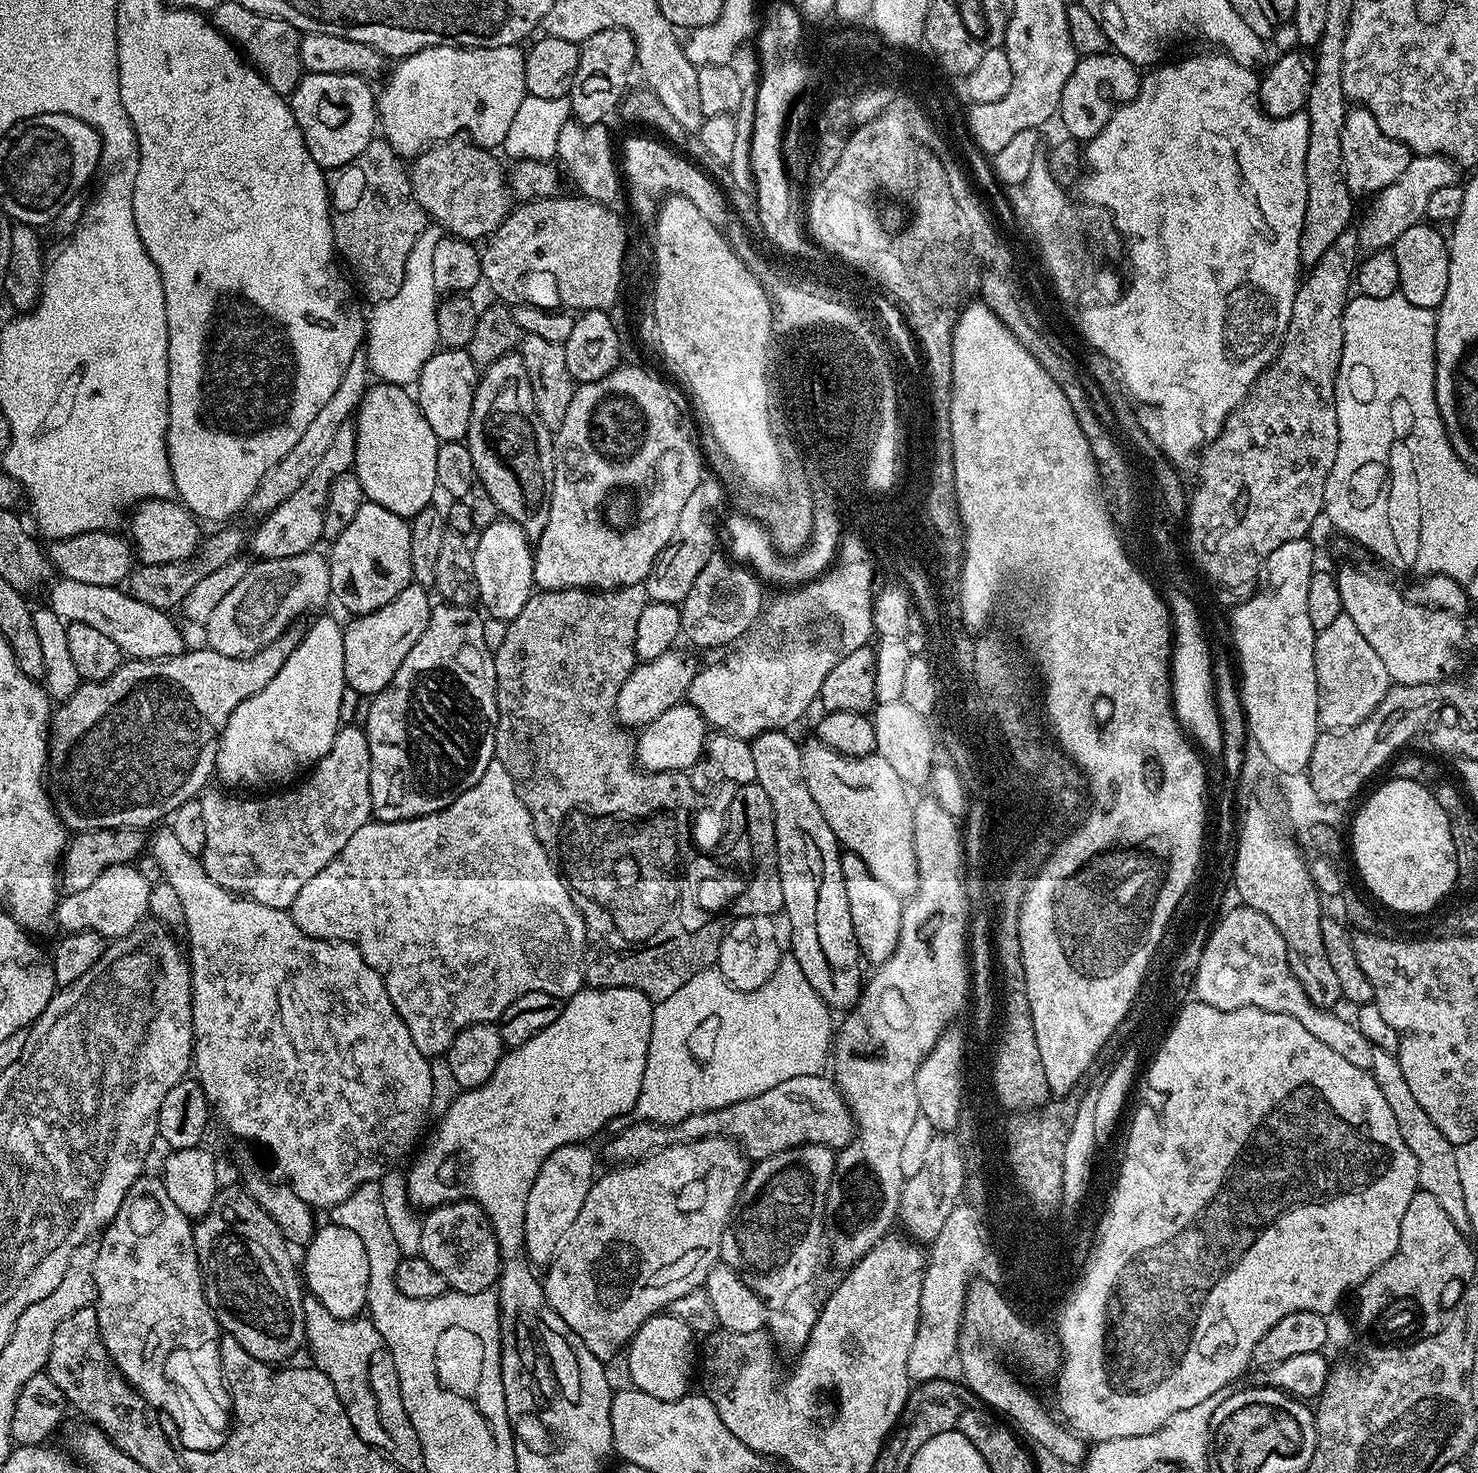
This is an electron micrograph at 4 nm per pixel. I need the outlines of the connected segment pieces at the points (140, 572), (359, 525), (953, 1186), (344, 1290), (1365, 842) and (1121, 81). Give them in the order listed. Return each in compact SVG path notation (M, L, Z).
M226 528L214 536L201 539L193 557L182 561L166 562L165 564L137 563L126 581L126 591L138 602L146 602L146 606L154 606L154 610L171 613L172 608L179 609L184 603L186 594L206 578L206 574L214 574L214 570L222 570L226 562L237 559L246 548L246 532L240 528Z
M364 503L327 553L332 596L346 611L356 616L386 606L407 584L413 583L410 566L410 524L405 517L382 506Z
M935 1133L926 1150L926 1160L917 1174L905 1179L902 1198L900 1199L899 1223L916 1240L931 1242L938 1238L946 1218L961 1203L965 1191L966 1170L962 1158L962 1146L959 1139L951 1133Z
M328 1222L325 1223L325 1228L322 1226L317 1227L315 1229L315 1235L312 1240L306 1245L306 1253L304 1256L304 1280L308 1283L308 1288L311 1295L314 1297L319 1304L322 1306L326 1306L326 1310L330 1310L330 1314L334 1314L334 1318L342 1318L343 1320L355 1320L357 1317L361 1315L365 1311L366 1305L368 1303L368 1295L366 1294L366 1286L370 1282L370 1266L366 1266L366 1246L362 1246L362 1238L358 1238L358 1234L354 1234L354 1230L350 1230L349 1228L343 1228L342 1226L338 1226L337 1224Z
M1385 779L1385 784L1365 802L1360 808L1360 813L1356 816L1356 821L1352 824L1352 844L1350 840L1350 854L1356 859L1356 868L1360 871L1360 876L1364 879L1364 884L1385 904L1388 908L1393 908L1396 912L1428 912L1444 895L1451 889L1455 889L1456 885L1456 866L1454 841L1450 834L1450 822L1447 820L1446 814L1442 807L1433 796L1433 789L1425 787L1416 781Z
M1103 54L1079 57L1070 78L1066 78L1066 86L1062 86L1058 120L1064 123L1068 131L1065 133L1079 142L1093 140L1106 122L1110 122L1112 115L1136 97L1141 79L1141 69L1125 56Z

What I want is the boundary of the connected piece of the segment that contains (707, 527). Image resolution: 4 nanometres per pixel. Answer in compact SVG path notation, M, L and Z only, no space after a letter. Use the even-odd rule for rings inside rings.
M701 479L700 485L690 494L686 506L682 508L682 518L678 518L678 530L672 541L664 547L656 564L650 570L646 581L648 599L651 602L666 602L677 606L694 590L694 582L698 582L698 574L702 574L702 566L710 562L717 551L718 528L712 525L712 504L720 504L724 500L724 488L716 480Z

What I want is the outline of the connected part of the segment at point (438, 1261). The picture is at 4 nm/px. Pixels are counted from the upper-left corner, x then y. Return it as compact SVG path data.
M453 1200L425 1216L420 1224L420 1255L446 1278L449 1289L462 1294L495 1289L500 1279L500 1244L484 1207L473 1200Z

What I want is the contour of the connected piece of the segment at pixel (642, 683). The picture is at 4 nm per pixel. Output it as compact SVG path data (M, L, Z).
M669 650L658 658L637 663L630 678L626 678L626 682L620 687L620 695L616 698L616 712L623 727L629 730L642 729L687 697L688 688L696 677L698 664L676 651Z

